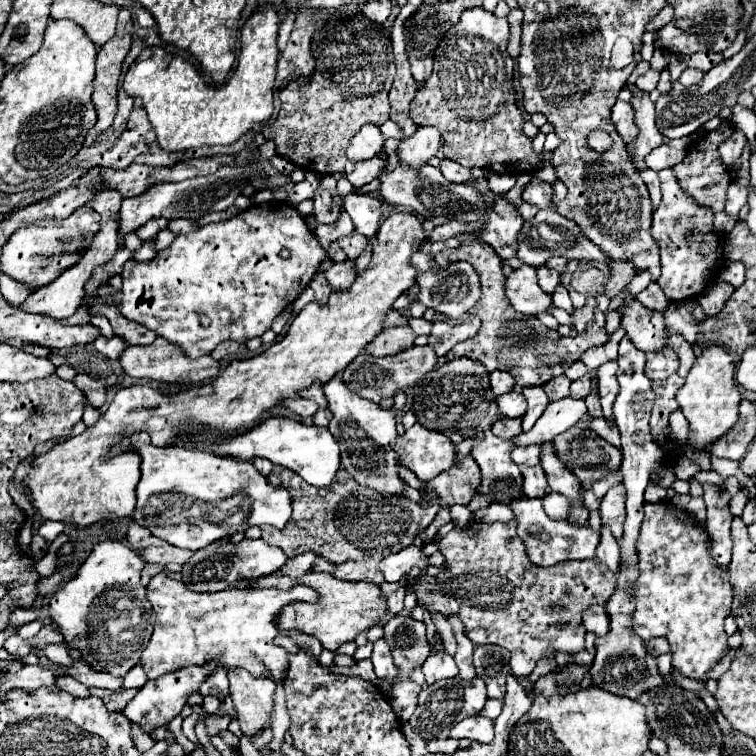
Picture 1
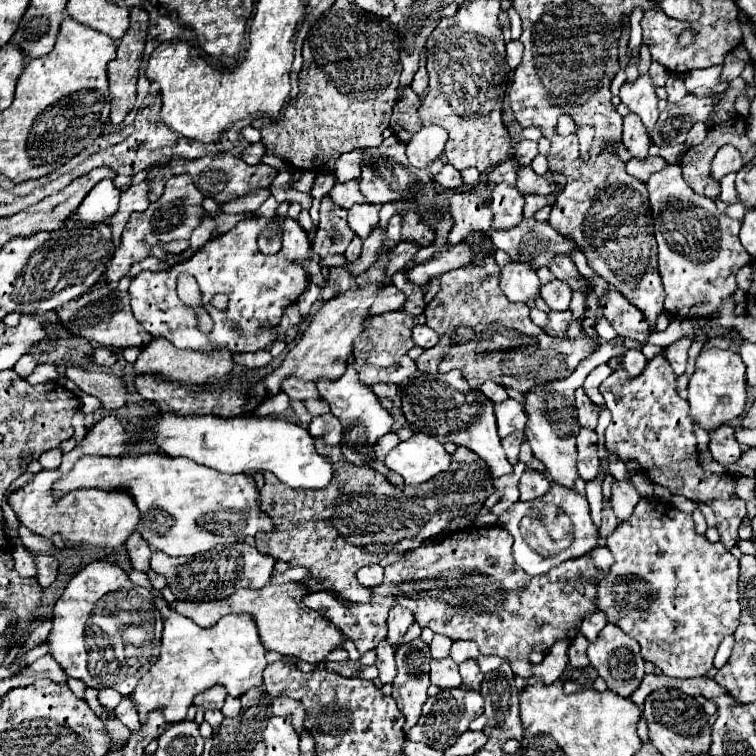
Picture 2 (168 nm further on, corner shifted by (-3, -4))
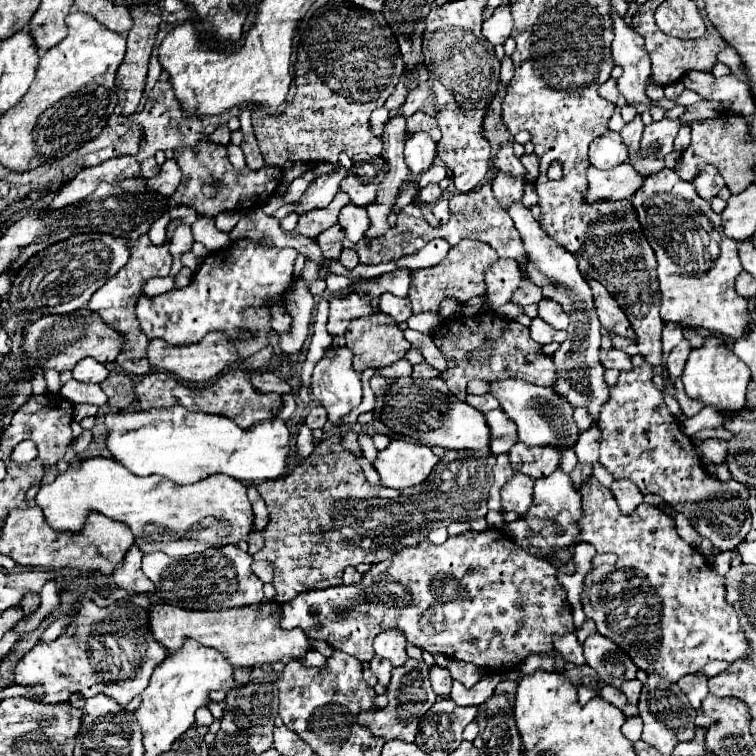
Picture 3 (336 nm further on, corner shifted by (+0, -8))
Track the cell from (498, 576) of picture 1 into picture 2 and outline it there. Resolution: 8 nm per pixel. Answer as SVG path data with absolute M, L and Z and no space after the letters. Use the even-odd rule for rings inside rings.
M468 526L440 542L414 548L412 552L408 552L404 560L386 566L382 584L372 588L372 598L366 604L344 604L330 590L310 592L304 596L302 602L306 608L318 612L322 618L332 622L338 630L342 630L342 634L356 644L360 656L374 650L384 640L386 618L390 608L404 606L414 614L414 620L420 624L420 628L430 628L434 634L444 634L450 640L472 640L478 644L480 652L488 656L500 656L506 660L526 660L530 652L548 652L556 640L562 640L566 636L570 628L580 626L580 620L584 616L596 612L596 584L600 582L602 574L610 570L612 562L612 552L606 546L598 546L582 558L574 558L574 562L564 562L562 566L556 566L546 574L530 576L516 566L512 558L512 538L510 534L506 534L506 530L502 530L500 526Z

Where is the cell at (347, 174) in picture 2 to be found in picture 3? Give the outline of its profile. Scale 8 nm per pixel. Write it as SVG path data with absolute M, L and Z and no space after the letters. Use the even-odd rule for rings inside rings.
M339 168L339 170L333 170L329 174L319 176L317 180L313 180L311 186L307 188L307 192L301 196L295 212L305 214L313 208L325 208L335 198L335 194L339 192L339 182L345 176L347 176L347 168Z

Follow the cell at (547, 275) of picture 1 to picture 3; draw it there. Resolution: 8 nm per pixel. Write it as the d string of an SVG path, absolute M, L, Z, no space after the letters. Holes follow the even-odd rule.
M543 298L539 302L539 318L543 318L547 324L551 324L555 330L565 330L569 324L567 312L557 302L551 302L549 298Z

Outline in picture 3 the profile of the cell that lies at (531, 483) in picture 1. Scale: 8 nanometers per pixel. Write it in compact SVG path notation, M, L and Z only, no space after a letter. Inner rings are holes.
M515 472L515 476L501 490L503 510L525 514L533 502L533 478Z

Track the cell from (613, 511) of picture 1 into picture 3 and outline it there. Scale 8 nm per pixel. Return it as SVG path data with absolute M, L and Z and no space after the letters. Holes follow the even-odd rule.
M615 480L611 484L611 492L619 504L621 514L633 514L633 510L643 502L643 494L629 480Z

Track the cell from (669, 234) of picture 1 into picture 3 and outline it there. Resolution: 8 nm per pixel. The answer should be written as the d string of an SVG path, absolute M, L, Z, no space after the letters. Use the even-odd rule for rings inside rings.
M663 168L657 174L645 178L643 186L633 196L633 206L639 214L641 228L657 256L657 278L661 290L661 318L685 328L705 328L731 336L733 340L747 334L747 300L735 292L735 278L743 270L737 256L737 242L723 234L721 216L711 210L711 204L695 192L695 186L681 180L675 170Z

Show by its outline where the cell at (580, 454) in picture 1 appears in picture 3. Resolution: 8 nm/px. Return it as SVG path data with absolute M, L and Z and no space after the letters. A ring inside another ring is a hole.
M591 426L589 430L581 432L581 436L573 448L581 464L593 466L599 460L599 440L601 440L601 432L597 426Z

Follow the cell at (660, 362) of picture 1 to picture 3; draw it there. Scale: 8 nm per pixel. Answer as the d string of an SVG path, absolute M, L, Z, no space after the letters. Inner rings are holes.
M683 340L681 344L677 344L671 350L671 354L667 358L667 368L669 368L669 374L671 374L673 380L677 380L683 374L683 368L685 368L685 362L687 362L689 352L691 352L691 346L689 346L687 340Z

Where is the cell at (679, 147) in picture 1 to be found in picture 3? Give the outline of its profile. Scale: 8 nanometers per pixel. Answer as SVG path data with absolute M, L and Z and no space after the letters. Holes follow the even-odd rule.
M623 162L611 170L599 170L589 166L587 170L589 188L585 192L587 202L605 200L605 198L631 198L635 190L643 184L643 176L635 172L635 168L629 162Z

